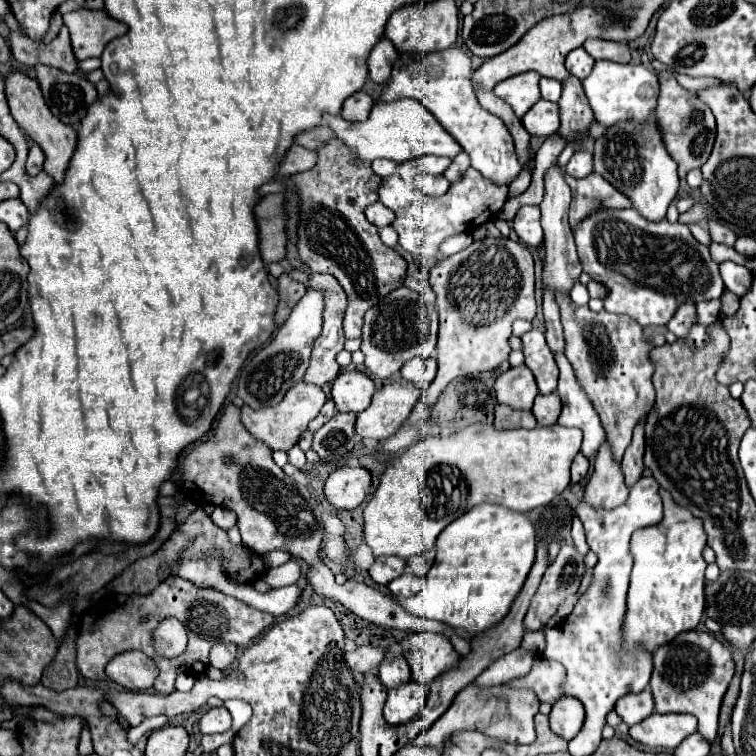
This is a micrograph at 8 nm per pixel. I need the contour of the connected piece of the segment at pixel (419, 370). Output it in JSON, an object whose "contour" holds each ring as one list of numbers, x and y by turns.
{"contour":[[415,357,411,361,407,361,403,367,401,367,401,377,413,385,417,385,421,391,425,391,433,377,437,373,437,361,435,359,421,359,421,357]]}

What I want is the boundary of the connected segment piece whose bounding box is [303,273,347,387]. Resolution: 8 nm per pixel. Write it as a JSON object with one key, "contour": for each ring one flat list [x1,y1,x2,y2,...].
{"contour":[[311,275,311,287,313,289,323,289,327,293,327,309,323,313,323,333,317,337,315,345,313,345,313,353,311,353,311,365,303,377,303,381,307,383,315,383,315,385,325,385,329,381,333,381,339,375,339,365,335,361,335,355,339,351,343,351,345,345,345,335,343,335,343,313,347,309,347,295,343,291,343,287,339,285,339,281,333,275]]}

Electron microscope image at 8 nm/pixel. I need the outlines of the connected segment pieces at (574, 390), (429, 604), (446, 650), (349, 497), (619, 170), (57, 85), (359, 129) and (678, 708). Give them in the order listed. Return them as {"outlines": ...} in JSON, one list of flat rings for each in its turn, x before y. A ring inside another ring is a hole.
{"outlines":[[[555,353,555,361,561,371,557,393,563,403,563,411,559,415,559,425,581,429,583,431,581,453,587,459,593,459,599,453,601,445,605,443,605,433,603,433,599,415,595,413,591,401,585,397,581,385,577,383,577,377,573,377,575,373,573,373,567,357,563,353]],[[481,503,437,537,437,559,425,577,425,589,409,599,397,599,397,603,413,615,465,629,469,637,477,637,509,613,535,561,535,545,535,529,523,513]],[[411,633,403,653,411,667,411,679,421,685,431,685,441,673,461,661,449,639,439,633]],[[339,467,325,481,325,499,337,509,355,509,367,497,371,475,363,467]],[[653,115,647,117,643,123,631,119,611,125,603,137,595,139,593,161,595,171,603,175,611,185,615,185,621,193,631,197,633,207,643,217,647,217,649,221,661,221,665,217,669,203,677,195,679,177,677,165,665,149,663,135]],[[35,65,35,73,51,113,65,125,77,127,87,107,97,99,93,83,77,73,65,73,47,65]],[[397,99,389,103,379,101,373,105,369,119,363,123,349,123,339,115,323,115,323,119,335,131,335,135,363,161,383,157,395,163,405,163,423,155,443,155,453,159,463,151,463,147,431,115,431,111,415,99]],[[687,631,679,633,671,643,653,651,653,675,651,691,657,713,689,713,699,719,699,733,707,741,715,741,719,727,719,709,723,695,733,679,735,663,727,645,723,645,713,633]]]}

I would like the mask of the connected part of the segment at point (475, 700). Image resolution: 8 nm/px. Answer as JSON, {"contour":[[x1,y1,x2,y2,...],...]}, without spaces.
{"contour":[[471,683,455,697,447,713,443,713,443,717,439,717,431,729,419,733,413,743,423,749,437,749,441,755,445,753,447,741,451,741,451,737,459,731,479,731,491,739,505,743,531,743,535,741,533,717,537,711,539,699,531,691,511,691,507,685,479,689]]}

